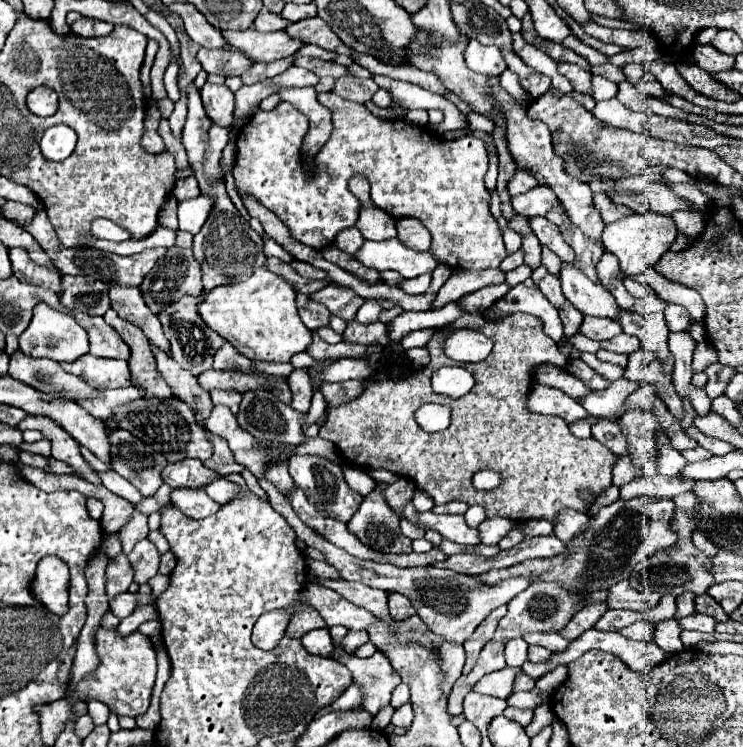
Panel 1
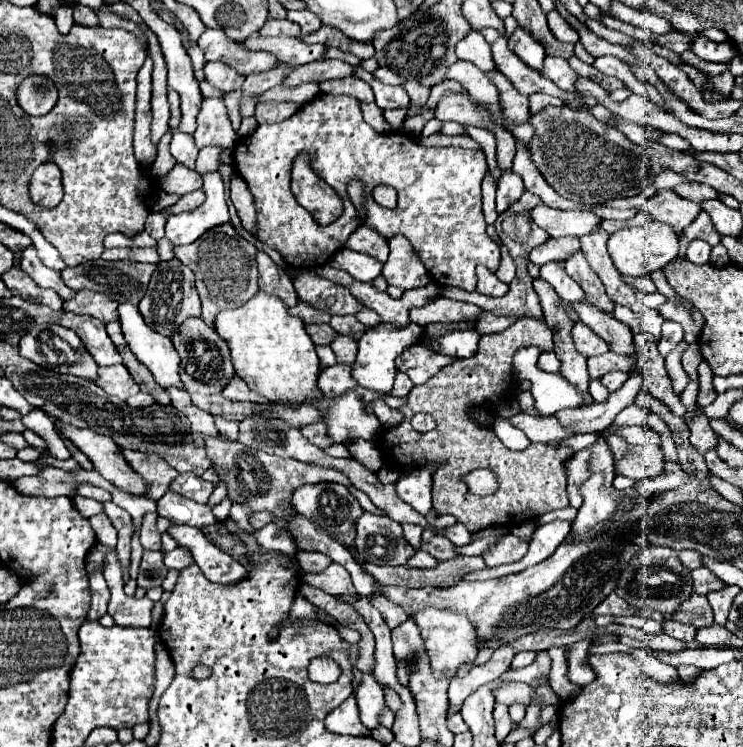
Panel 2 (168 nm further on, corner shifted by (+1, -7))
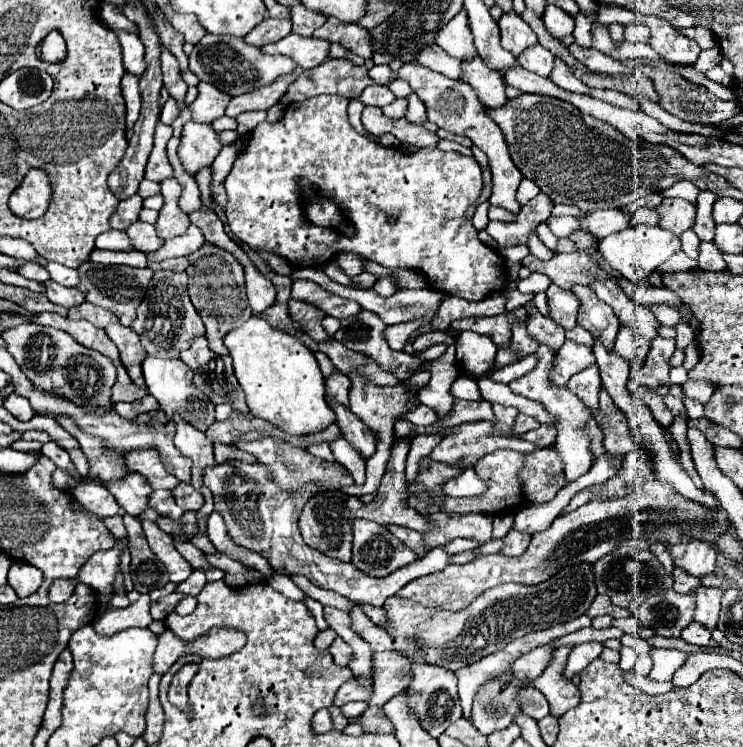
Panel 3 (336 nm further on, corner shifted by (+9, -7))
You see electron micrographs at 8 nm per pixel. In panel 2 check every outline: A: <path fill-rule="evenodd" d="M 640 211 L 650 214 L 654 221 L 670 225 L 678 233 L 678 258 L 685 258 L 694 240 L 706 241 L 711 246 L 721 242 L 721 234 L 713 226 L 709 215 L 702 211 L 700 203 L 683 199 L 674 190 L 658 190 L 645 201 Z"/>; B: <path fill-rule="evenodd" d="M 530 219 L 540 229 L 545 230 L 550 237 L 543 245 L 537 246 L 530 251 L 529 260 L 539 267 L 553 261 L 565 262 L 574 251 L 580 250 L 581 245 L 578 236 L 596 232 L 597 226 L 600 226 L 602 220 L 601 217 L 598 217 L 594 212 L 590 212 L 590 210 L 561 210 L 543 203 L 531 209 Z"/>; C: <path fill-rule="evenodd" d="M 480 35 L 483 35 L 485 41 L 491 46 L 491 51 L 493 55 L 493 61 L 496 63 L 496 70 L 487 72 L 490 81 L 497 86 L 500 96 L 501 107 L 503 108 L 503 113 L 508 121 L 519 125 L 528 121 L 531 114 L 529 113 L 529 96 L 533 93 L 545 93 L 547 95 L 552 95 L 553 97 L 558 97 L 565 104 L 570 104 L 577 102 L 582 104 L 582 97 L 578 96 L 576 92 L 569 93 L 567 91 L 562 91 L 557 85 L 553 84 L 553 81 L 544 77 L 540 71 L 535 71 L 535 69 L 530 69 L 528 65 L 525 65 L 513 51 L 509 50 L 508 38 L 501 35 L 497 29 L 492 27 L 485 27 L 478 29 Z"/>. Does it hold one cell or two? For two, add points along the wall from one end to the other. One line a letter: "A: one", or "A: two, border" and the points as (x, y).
A: two, border (701, 209), (695, 219), (678, 234)
B: two, border (577, 236), (568, 235), (550, 238)
C: two, border (496, 70), (512, 84), (527, 98)

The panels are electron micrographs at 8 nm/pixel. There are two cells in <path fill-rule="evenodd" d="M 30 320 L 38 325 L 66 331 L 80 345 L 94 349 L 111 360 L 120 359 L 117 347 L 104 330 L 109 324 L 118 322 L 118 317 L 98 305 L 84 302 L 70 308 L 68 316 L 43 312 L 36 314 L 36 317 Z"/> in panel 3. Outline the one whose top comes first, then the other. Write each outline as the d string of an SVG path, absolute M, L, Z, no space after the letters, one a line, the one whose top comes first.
M84 302L81 305L70 308L68 318L89 321L89 323L100 328L105 328L109 324L118 322L118 317L114 313L89 302Z
M54 312L38 313L36 317L30 320L38 325L66 331L80 345L84 345L88 349L94 349L94 351L98 351L98 353L111 358L111 360L120 359L117 347L108 337L104 328L97 327L89 321L72 320L68 316L63 317Z

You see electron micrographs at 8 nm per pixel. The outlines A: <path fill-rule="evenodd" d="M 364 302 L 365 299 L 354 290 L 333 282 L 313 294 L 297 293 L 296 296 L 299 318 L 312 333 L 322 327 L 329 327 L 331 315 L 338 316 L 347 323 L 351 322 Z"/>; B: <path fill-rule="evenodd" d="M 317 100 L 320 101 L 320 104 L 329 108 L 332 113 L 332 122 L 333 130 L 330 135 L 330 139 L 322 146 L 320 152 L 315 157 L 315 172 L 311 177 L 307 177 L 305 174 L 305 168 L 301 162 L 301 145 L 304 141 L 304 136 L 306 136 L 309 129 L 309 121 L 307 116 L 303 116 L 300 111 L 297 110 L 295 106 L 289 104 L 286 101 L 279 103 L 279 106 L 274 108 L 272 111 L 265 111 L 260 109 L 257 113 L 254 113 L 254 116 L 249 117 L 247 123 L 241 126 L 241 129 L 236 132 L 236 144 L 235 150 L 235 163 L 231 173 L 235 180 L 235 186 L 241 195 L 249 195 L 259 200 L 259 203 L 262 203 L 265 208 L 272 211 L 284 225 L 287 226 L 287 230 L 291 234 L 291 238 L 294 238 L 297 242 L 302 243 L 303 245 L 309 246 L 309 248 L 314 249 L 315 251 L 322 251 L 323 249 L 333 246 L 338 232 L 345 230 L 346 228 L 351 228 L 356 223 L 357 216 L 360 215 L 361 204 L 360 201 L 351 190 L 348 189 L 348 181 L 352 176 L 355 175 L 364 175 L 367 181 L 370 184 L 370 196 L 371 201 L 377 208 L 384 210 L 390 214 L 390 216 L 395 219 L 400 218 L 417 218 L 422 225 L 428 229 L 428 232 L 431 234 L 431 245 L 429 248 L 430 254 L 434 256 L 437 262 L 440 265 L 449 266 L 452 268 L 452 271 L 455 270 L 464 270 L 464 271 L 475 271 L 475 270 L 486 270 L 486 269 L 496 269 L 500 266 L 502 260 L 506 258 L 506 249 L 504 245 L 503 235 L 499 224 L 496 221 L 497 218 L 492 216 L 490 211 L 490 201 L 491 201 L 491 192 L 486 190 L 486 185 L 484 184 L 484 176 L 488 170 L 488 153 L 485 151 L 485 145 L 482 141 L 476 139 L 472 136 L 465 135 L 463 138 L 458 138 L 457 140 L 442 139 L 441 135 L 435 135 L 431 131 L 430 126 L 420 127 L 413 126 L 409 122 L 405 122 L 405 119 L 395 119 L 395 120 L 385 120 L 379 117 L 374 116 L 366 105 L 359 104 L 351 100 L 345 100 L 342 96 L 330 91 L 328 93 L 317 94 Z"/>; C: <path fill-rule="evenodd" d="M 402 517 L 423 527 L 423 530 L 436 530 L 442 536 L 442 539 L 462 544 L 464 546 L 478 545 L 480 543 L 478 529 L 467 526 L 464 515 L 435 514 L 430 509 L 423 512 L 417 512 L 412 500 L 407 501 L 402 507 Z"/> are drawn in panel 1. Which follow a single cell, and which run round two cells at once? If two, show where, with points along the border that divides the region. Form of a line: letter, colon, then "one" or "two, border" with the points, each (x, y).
A: two, border (308, 295), (311, 300), (319, 301), (331, 314)
B: one
C: one

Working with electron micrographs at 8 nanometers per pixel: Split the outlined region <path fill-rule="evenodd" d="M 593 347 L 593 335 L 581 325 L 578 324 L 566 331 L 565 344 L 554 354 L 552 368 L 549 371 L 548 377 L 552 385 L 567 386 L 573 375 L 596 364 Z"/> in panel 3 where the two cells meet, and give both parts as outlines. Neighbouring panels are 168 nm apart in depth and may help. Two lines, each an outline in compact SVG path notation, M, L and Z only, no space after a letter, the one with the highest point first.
M581 325L575 326L575 328L570 329L570 331L566 331L566 338L573 342L577 342L577 344L588 346L593 350L594 347L594 337L581 327Z
M566 338L565 344L554 354L549 381L553 386L567 386L573 375L594 364L596 360L591 348Z

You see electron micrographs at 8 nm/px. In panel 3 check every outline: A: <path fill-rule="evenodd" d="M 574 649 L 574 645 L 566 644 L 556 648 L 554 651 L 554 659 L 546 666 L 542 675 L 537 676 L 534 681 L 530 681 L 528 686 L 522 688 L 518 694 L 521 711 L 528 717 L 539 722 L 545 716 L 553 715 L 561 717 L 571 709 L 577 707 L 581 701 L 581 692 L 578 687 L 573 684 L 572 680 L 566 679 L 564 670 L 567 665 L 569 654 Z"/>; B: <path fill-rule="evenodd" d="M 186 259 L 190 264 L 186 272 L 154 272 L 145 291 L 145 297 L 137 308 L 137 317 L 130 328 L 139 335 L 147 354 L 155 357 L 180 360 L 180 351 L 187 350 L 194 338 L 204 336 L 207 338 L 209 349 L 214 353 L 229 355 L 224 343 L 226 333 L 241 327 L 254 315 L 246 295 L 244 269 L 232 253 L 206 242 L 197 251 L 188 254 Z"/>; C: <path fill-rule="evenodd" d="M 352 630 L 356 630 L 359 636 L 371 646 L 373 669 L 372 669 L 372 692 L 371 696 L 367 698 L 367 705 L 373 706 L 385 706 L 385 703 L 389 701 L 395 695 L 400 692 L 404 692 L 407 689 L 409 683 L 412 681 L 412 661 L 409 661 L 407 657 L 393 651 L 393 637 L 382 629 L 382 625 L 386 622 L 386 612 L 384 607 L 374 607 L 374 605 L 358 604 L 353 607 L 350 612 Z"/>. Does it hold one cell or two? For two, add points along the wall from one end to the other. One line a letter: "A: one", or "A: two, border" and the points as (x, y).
A: two, border (527, 686), (536, 688), (545, 697), (550, 714)
B: two, border (186, 271), (188, 296), (202, 320), (206, 335)
C: two, border (358, 605), (360, 610), (370, 620), (381, 626)

